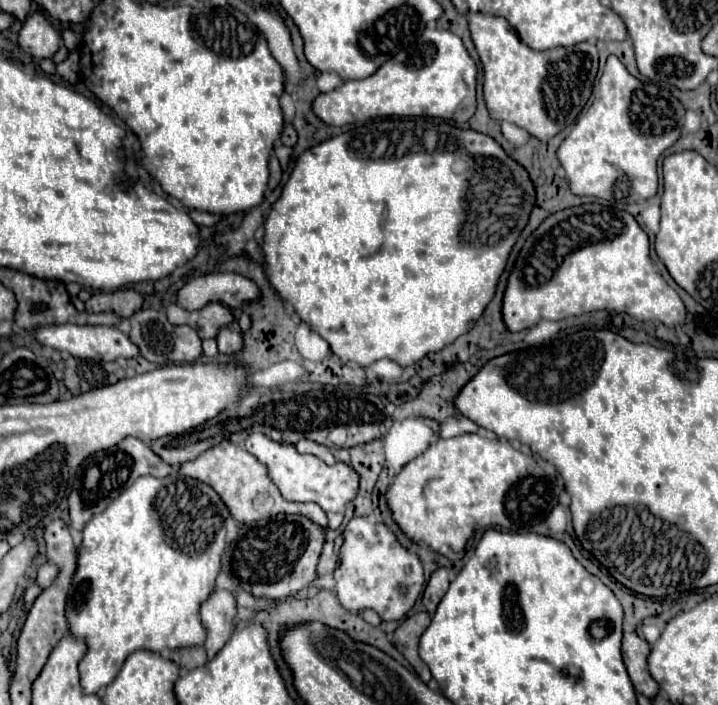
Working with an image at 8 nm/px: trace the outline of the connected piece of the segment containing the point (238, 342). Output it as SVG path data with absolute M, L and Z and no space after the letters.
M232 327L220 329L220 333L216 335L216 341L218 341L218 351L226 353L226 355L234 355L242 349L242 335L240 335L240 331L236 331Z

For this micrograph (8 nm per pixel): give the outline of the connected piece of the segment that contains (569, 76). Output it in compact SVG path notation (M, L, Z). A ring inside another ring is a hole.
M468 13L472 41L484 67L484 99L490 117L516 123L540 141L552 139L566 125L574 123L586 105L596 71L598 49L592 43L534 51L520 41L504 17L486 13Z

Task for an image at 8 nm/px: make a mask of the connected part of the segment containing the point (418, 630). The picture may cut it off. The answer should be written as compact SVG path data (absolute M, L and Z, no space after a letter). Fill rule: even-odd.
M426 611L422 613L412 613L396 631L394 631L394 647L404 655L404 659L414 667L416 675L424 681L430 683L432 673L428 669L428 665L420 659L418 655L418 641L420 635L426 631L426 627L430 625L430 615Z

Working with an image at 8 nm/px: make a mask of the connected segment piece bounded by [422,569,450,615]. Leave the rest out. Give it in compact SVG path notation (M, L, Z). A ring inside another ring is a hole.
M438 569L436 573L432 573L432 577L426 585L426 591L424 591L424 599L422 599L422 603L430 615L434 615L438 603L442 601L442 597L448 591L448 585L450 585L450 579L448 579L446 569Z

